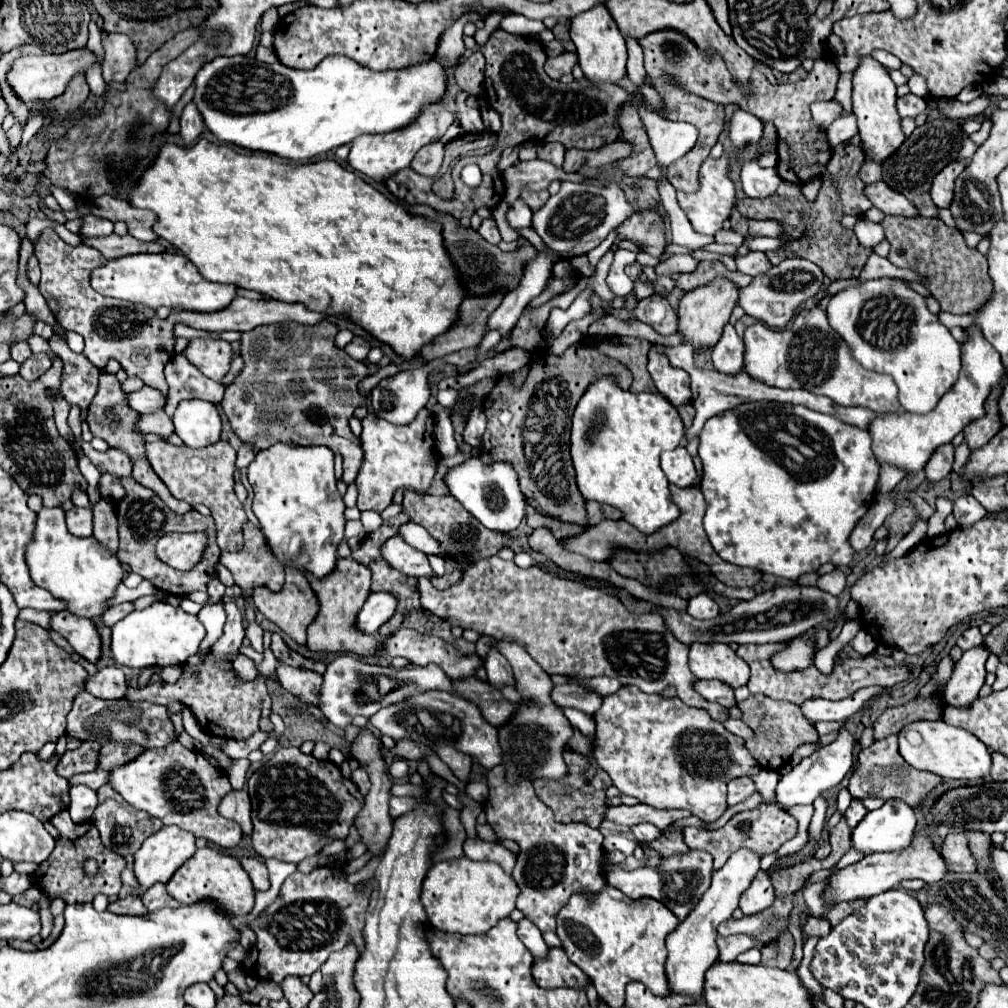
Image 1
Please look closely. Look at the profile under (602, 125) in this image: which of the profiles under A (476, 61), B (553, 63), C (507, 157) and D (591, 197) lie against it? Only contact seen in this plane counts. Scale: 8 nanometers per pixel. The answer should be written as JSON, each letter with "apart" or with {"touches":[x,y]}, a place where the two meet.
{"A":{"touches":[484,71]},"B":{"touches":[547,73]},"C":{"touches":[509,147]},"D":"apart"}

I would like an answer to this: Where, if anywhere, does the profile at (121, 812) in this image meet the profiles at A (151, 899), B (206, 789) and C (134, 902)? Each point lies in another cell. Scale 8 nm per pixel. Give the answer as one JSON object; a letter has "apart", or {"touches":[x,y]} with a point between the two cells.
{"A":"apart","B":{"touches":[135,807]},"C":"apart"}

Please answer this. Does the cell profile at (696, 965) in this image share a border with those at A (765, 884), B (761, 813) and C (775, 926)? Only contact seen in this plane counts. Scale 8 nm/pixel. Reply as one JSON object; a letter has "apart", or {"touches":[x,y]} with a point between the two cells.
{"A":{"touches":[746,888]},"B":{"touches":[736,851]},"C":{"touches":[720,924]}}

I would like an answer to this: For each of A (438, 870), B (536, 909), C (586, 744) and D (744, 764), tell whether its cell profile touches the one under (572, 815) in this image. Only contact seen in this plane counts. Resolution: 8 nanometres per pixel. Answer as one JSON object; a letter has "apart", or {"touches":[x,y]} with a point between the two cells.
{"A":"apart","B":{"touches":[542,802]},"C":{"touches":[577,751]},"D":{"touches":[605,771]}}

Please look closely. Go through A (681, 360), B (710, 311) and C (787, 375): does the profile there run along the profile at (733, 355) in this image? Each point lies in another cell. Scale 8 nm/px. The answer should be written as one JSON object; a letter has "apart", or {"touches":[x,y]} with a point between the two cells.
{"A":{"touches":[728,372]},"B":{"touches":[720,336]},"C":{"touches":[743,352]}}

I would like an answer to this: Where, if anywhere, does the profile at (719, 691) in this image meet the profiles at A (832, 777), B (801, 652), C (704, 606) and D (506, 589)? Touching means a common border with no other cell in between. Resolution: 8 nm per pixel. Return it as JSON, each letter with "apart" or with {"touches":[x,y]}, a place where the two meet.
{"A":"apart","B":"apart","C":"apart","D":{"touches":[706,698]}}

